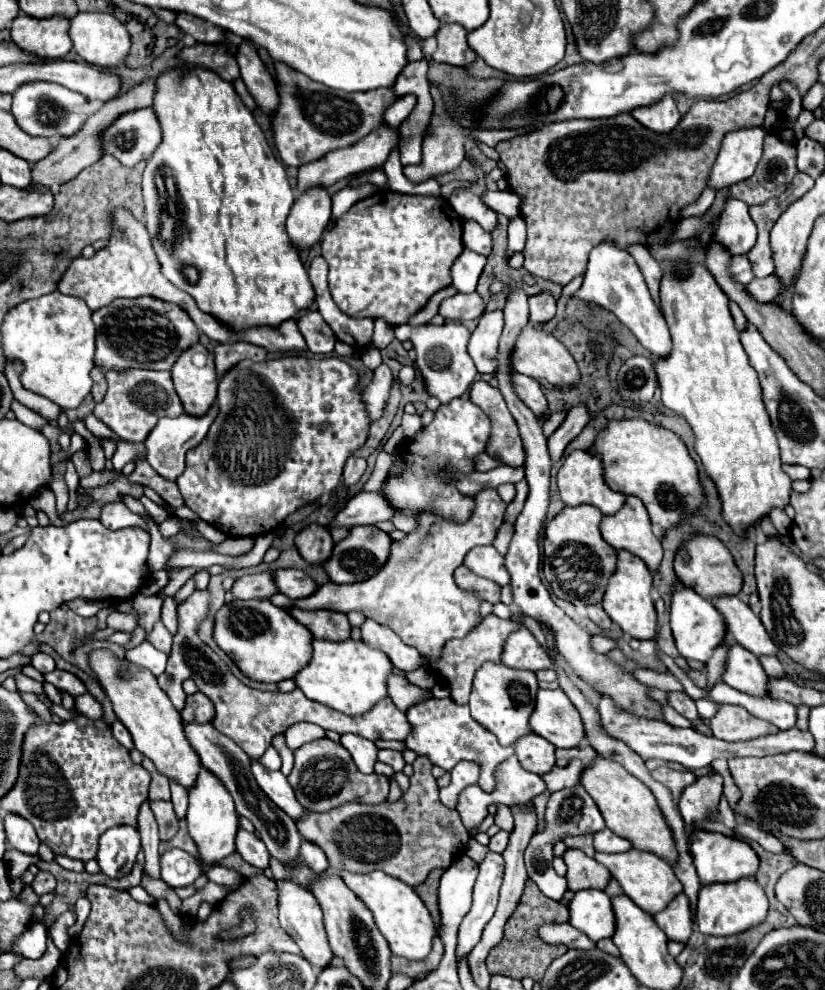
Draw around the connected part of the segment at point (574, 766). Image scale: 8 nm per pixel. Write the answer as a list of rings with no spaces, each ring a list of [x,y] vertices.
[[[571,760],[567,766],[553,766],[551,772],[547,772],[543,776],[545,784],[547,784],[547,790],[549,792],[557,792],[557,790],[563,790],[563,788],[571,788],[575,784],[579,784],[579,778],[581,778],[581,770],[583,770],[583,762],[581,760]]]

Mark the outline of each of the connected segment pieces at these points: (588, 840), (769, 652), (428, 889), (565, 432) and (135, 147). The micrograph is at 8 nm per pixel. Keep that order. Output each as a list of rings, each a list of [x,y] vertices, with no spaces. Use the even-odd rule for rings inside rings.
[[[577,836],[577,842],[571,842],[571,848],[577,848],[577,850],[583,850],[585,854],[593,856],[595,854],[595,848],[593,848],[593,836]]]
[[[717,596],[711,600],[723,614],[727,634],[755,656],[775,656],[777,646],[769,638],[759,616],[739,596]]]
[[[437,868],[433,872],[429,872],[427,880],[415,888],[417,896],[423,900],[423,904],[429,908],[431,916],[433,916],[433,922],[435,922],[435,928],[439,932],[439,922],[441,922],[441,912],[439,912],[439,904],[437,904],[437,884],[439,884],[439,878],[445,870],[443,868]]]
[[[579,402],[579,404],[575,404],[575,406],[569,410],[565,422],[563,422],[563,424],[557,428],[557,432],[549,438],[549,454],[551,454],[551,460],[553,460],[553,462],[559,462],[559,460],[561,460],[565,446],[585,428],[585,424],[587,424],[589,420],[591,420],[591,414],[589,414],[585,402]]]
[[[153,108],[119,116],[103,134],[105,154],[115,156],[125,166],[149,160],[161,144],[161,126]]]

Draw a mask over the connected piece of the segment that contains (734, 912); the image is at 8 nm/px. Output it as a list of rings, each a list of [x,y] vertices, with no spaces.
[[[743,878],[731,884],[707,884],[699,890],[697,928],[707,936],[733,936],[761,924],[767,916],[769,902],[755,878]]]

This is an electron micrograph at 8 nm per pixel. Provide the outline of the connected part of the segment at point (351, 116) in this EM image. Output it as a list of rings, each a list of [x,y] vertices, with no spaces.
[[[275,62],[275,72],[281,104],[273,120],[273,134],[279,158],[287,166],[299,168],[303,164],[323,158],[329,150],[345,148],[359,142],[371,130],[383,124],[383,112],[395,102],[393,88],[335,94],[335,90],[309,80],[307,76],[295,72],[285,64]]]

